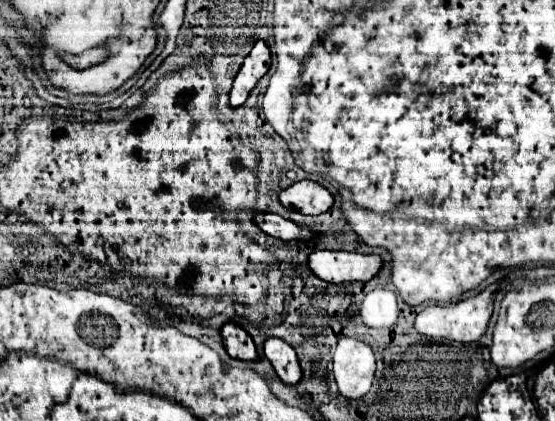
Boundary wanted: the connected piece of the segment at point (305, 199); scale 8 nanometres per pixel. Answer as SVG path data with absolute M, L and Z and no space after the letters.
M297 181L279 193L283 207L295 209L303 215L321 215L333 205L331 193L315 181Z

